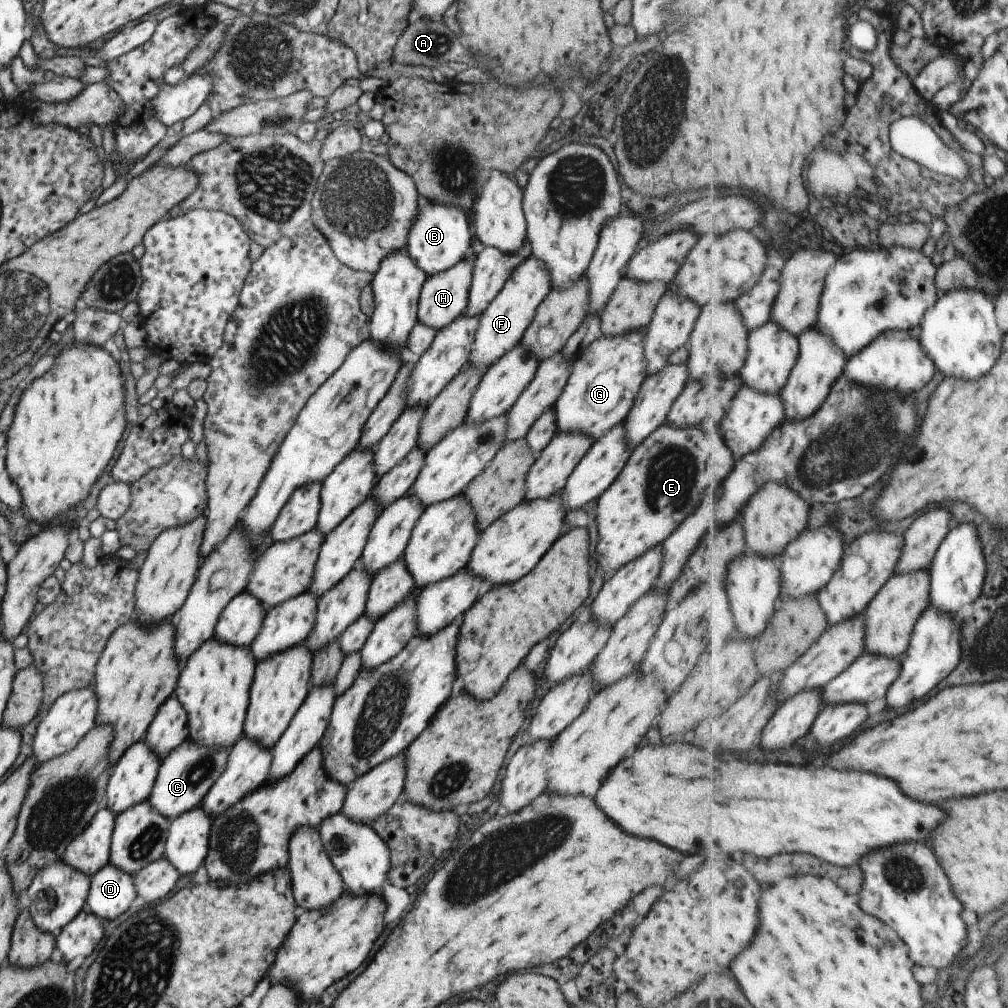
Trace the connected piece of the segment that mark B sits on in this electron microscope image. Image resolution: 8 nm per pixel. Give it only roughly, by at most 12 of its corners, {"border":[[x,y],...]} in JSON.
{"border":[[418,197],[404,246],[427,277],[476,247],[461,207]]}

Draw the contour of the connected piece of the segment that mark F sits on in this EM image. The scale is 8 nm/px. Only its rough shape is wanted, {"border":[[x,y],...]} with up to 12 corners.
{"border":[[533,255],[482,310],[469,365],[489,366],[519,344],[550,291]]}

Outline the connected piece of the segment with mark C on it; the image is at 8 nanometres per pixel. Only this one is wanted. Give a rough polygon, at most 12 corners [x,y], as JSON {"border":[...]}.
{"border":[[185,739],[147,798],[168,820],[199,807],[230,748]]}

